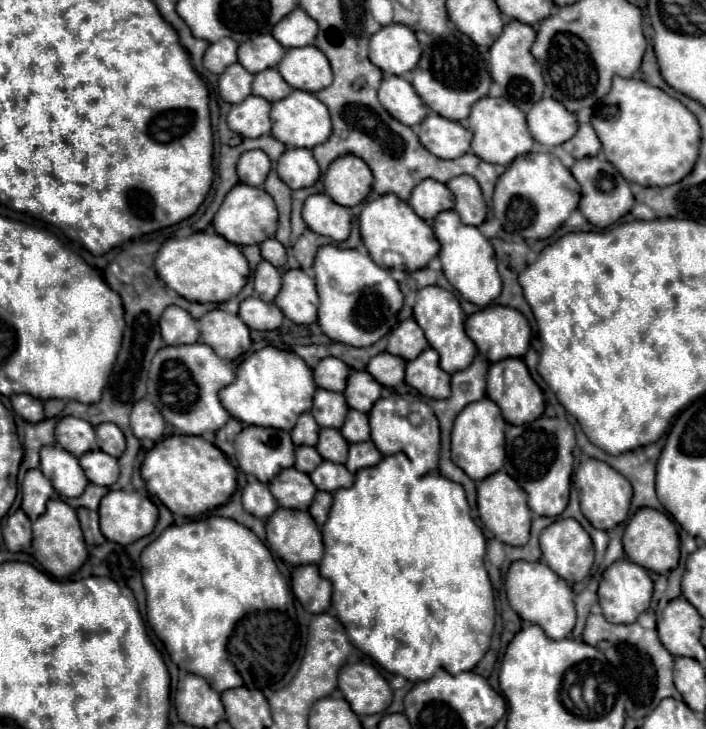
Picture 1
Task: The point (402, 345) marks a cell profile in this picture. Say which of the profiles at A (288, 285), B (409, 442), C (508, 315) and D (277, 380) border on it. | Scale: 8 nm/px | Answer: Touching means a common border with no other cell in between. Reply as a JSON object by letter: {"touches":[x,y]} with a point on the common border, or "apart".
{"A":"apart","B":"apart","C":"apart","D":"apart"}

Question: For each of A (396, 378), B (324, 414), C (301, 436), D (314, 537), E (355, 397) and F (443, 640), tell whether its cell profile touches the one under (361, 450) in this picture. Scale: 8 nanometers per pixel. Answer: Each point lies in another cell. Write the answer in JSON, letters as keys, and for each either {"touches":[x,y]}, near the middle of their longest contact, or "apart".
{"A":"apart","B":"apart","C":"apart","D":"apart","E":"apart","F":{"touches":[371,466]}}

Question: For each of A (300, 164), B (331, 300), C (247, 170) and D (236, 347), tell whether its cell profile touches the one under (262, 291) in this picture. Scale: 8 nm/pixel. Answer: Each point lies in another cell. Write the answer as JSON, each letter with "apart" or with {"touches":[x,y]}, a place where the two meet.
{"A":"apart","B":"apart","C":"apart","D":"apart"}

